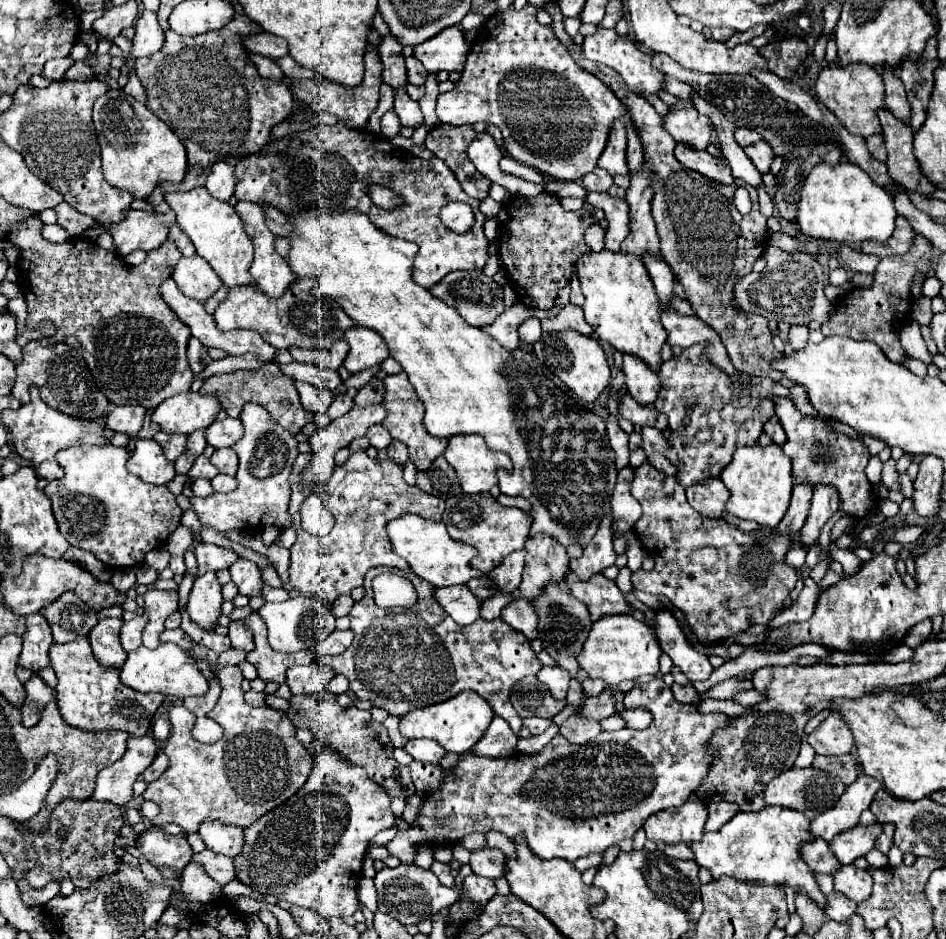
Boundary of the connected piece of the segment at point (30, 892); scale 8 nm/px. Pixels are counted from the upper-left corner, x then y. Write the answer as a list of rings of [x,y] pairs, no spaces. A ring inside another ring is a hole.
[[[25,879],[17,881],[17,885],[19,885],[19,889],[21,889],[21,899],[25,899],[27,905],[37,905],[37,907],[45,905],[45,901],[53,899],[53,897],[59,893],[59,883],[57,883],[55,879],[51,879],[51,881],[49,881],[45,887],[41,887],[41,889],[31,887]]]

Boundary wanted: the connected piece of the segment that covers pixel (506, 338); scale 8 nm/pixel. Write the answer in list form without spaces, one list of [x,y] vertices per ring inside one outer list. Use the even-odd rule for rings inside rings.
[[[517,303],[513,307],[507,307],[501,315],[495,317],[495,321],[491,325],[481,327],[485,333],[489,333],[491,337],[495,337],[505,349],[513,351],[519,347],[519,335],[517,335],[517,327],[525,321],[525,319],[537,318],[539,320],[545,317],[555,317],[560,309],[555,308],[552,311],[539,311],[535,307],[527,307],[523,303]]]

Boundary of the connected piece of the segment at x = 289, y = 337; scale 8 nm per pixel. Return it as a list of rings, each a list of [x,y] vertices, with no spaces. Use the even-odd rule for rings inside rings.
[[[317,281],[295,283],[277,299],[269,299],[253,287],[233,287],[213,313],[219,329],[253,329],[275,349],[289,349],[293,345],[307,349],[325,349],[343,337],[343,331],[353,327],[345,311],[329,297],[317,293]]]

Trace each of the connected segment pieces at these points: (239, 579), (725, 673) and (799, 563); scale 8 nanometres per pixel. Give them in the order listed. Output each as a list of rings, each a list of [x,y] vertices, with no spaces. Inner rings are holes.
[[[239,557],[231,567],[231,581],[237,585],[239,593],[247,595],[247,597],[255,597],[255,595],[261,595],[261,571],[259,567],[249,561],[249,559],[243,559]]]
[[[805,643],[805,645],[793,647],[793,649],[783,651],[783,653],[763,653],[757,649],[747,649],[737,659],[731,659],[731,661],[723,663],[721,667],[717,667],[709,679],[696,681],[692,685],[699,693],[705,693],[713,685],[717,685],[729,677],[735,677],[735,675],[751,677],[757,671],[757,667],[763,667],[763,665],[791,665],[791,663],[797,663],[805,655],[807,657],[823,657],[827,653],[829,653],[829,649],[815,645],[815,643]]]
[[[794,547],[790,549],[785,557],[785,562],[792,567],[795,567],[798,571],[799,579],[804,580],[807,575],[800,574],[800,569],[805,563],[805,558],[808,550],[802,547]]]

